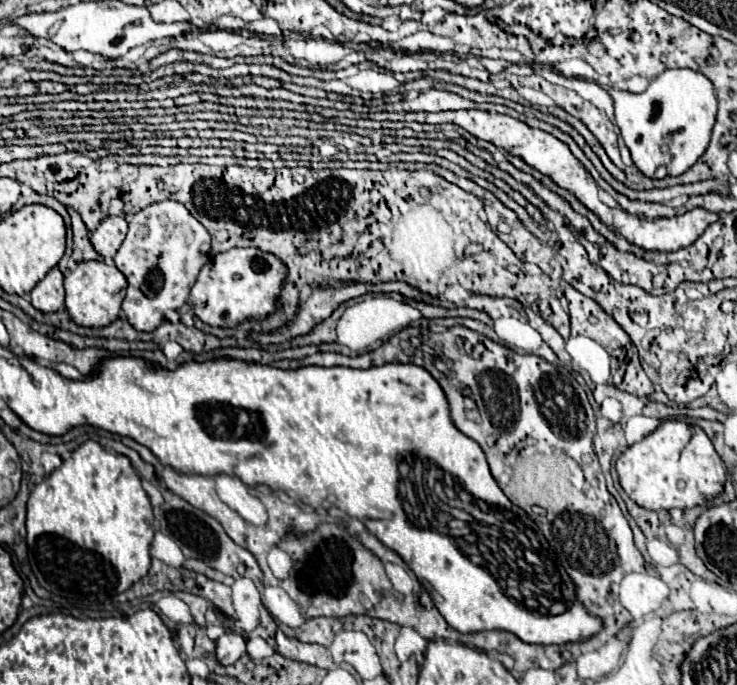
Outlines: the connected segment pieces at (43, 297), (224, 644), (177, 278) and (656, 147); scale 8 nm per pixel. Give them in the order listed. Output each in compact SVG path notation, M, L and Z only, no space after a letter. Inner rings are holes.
M52 268L32 290L32 306L40 312L56 312L64 308L64 286L62 286L62 272Z
M226 632L222 638L216 640L216 654L220 664L228 666L234 664L238 658L242 658L246 654L246 638L236 634L236 632Z
M162 200L136 212L130 218L126 240L114 256L116 268L128 280L126 298L122 302L126 320L136 330L154 330L168 310L176 310L188 300L200 268L208 262L208 252L208 230L186 210L184 204Z
M666 68L640 92L608 90L614 98L616 124L634 164L648 178L678 176L686 172L706 150L716 118L714 84L690 68Z

